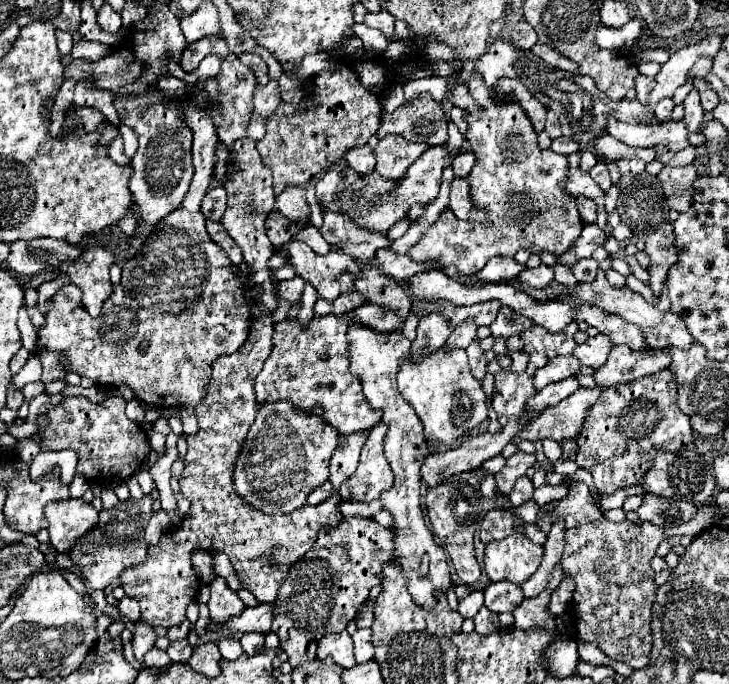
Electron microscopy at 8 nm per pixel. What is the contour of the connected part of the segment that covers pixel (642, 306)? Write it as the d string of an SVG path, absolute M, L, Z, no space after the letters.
M599 270L597 272L597 278L593 282L579 282L577 286L569 288L565 284L559 284L555 280L551 280L545 288L545 294L547 294L547 300L559 300L561 298L575 298L575 300L581 300L581 302L589 302L591 306L595 308L601 308L603 312L607 314L615 314L619 318L623 318L625 322L629 324L635 324L639 326L641 334L643 334L643 340L649 344L649 348L653 350L661 350L661 348L671 348L671 346L677 346L677 348L689 348L693 344L693 338L691 334L687 332L685 328L685 322L681 322L681 318L677 318L677 314L671 314L669 310L667 312L661 312L657 310L655 306L647 304L639 294L631 292L627 286L623 288L615 288L609 284L609 280L605 278L605 272Z

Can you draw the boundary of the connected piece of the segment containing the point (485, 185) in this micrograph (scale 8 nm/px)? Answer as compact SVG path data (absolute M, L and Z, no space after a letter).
M473 74L469 78L469 92L485 108L485 114L467 116L469 130L465 132L465 138L471 146L471 152L475 154L475 166L467 176L467 182L471 186L471 202L473 206L477 206L477 210L483 210L487 214L487 222L465 222L459 220L451 210L443 210L429 232L415 246L409 248L407 256L415 262L441 262L441 266L457 266L457 270L461 270L461 274L465 276L477 274L493 256L513 258L519 248L535 254L547 250L555 258L561 258L573 248L573 242L581 236L581 230L585 226L583 218L577 212L577 198L565 190L565 182L569 176L567 158L563 154L555 154L553 150L541 150L537 144L537 134L529 118L523 114L521 106L515 106L511 102L495 102L493 92L485 86L481 74Z

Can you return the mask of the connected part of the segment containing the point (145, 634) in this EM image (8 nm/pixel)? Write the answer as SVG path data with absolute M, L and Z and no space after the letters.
M137 622L137 624L135 624L135 636L133 636L133 652L135 652L135 658L137 658L141 664L143 664L145 652L153 648L153 642L155 642L153 628L147 626L147 624Z

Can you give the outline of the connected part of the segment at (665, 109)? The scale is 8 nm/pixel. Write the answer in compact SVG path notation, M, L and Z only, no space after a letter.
M663 98L657 102L657 108L655 108L655 116L661 118L661 120L669 120L671 118L671 110L673 110L675 102L671 98Z

